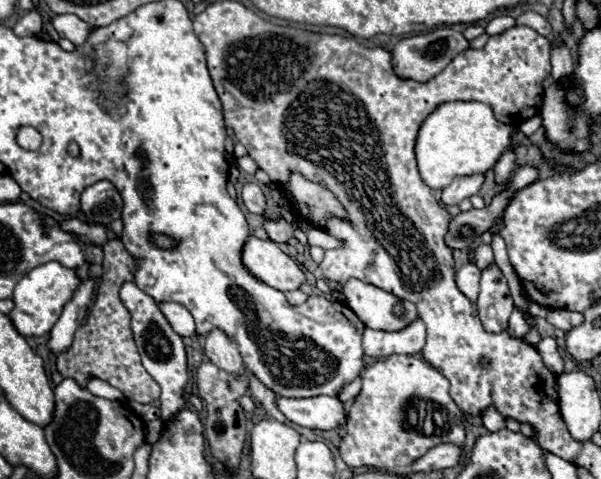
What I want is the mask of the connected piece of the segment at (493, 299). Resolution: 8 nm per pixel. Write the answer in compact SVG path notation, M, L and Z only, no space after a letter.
M496 265L482 271L476 309L486 331L500 333L508 327L508 319L514 311L514 303L508 291L508 283L504 281L504 275Z

